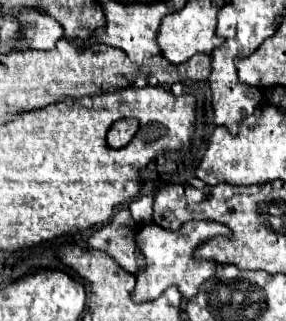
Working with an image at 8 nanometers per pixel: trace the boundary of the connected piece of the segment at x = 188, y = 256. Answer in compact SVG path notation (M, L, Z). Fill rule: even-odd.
M188 221L180 231L172 233L172 231L166 231L154 223L146 223L140 227L138 231L138 251L144 255L144 267L142 271L136 271L134 277L136 277L136 287L132 291L132 301L138 301L138 303L144 303L144 301L152 301L152 299L158 299L168 287L176 285L180 295L184 299L190 299L198 293L198 287L206 281L206 279L212 279L214 277L214 269L216 269L216 263L212 261L202 261L202 259L194 259L194 249L208 241L210 237L216 237L216 235L230 235L230 231L224 227L224 225L218 225L218 223L212 223L212 221Z

